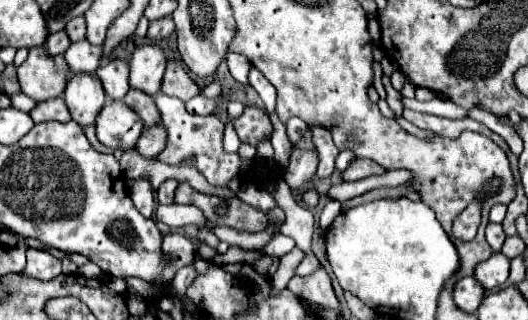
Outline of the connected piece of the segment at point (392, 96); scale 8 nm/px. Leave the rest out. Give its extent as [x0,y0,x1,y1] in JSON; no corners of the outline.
[383,76,403,114]

